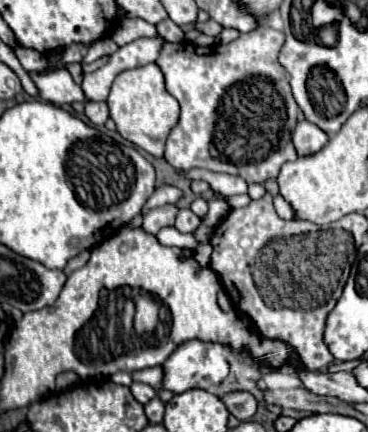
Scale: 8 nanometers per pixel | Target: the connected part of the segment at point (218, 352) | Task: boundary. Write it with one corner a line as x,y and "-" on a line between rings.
197,339
187,341
179,345
171,353
171,357
163,363
163,369
165,369
163,387
173,393
183,393
191,389
211,389
229,375
229,361
227,361
229,355
231,355
231,347
223,343
203,343

